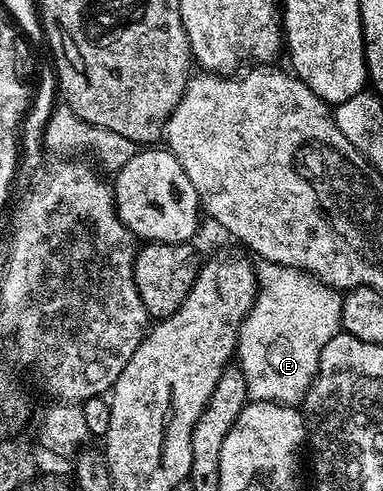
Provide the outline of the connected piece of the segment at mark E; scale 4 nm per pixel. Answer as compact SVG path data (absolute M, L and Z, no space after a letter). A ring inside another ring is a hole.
M262 261L257 266L258 293L254 297L248 315L242 321L238 332L236 361L240 366L246 396L250 401L271 401L277 405L297 406L305 401L306 393L314 382L320 363L320 351L342 328L342 293L322 284L317 277L277 265L271 261Z

